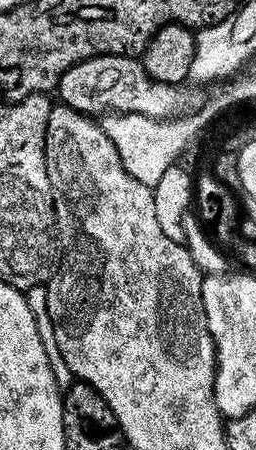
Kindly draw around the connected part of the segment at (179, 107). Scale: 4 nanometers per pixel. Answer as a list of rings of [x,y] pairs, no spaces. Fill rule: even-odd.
[[[102,54],[96,58],[90,58],[84,62],[73,64],[59,78],[57,87],[58,101],[65,106],[71,106],[74,110],[80,110],[82,114],[88,116],[103,116],[108,112],[112,114],[140,113],[143,116],[155,119],[172,119],[182,115],[188,108],[187,94],[184,87],[179,84],[169,82],[154,82],[148,78],[142,61],[133,58],[122,58],[116,54]]]

